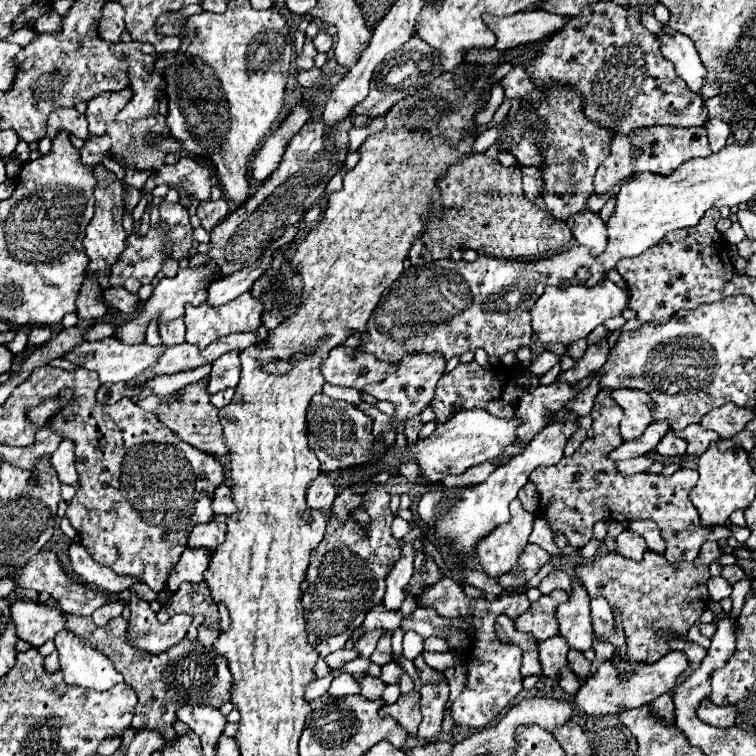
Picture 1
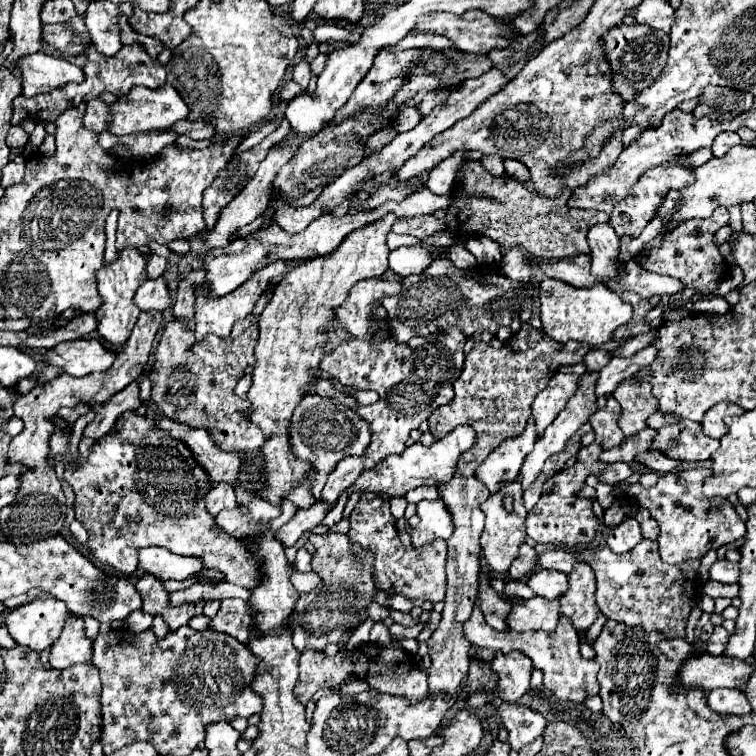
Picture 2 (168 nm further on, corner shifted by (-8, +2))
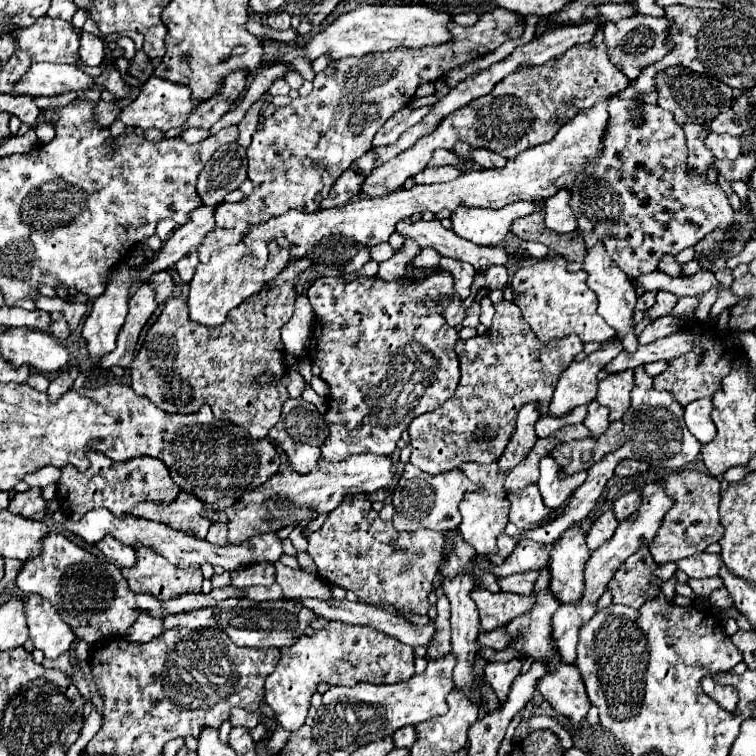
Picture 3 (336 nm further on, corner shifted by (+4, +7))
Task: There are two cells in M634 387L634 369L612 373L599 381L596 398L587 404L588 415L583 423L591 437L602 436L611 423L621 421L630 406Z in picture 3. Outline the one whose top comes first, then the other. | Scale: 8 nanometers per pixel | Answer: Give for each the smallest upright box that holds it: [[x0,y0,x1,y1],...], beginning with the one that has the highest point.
[[595,369,634,423],[583,399,611,439]]

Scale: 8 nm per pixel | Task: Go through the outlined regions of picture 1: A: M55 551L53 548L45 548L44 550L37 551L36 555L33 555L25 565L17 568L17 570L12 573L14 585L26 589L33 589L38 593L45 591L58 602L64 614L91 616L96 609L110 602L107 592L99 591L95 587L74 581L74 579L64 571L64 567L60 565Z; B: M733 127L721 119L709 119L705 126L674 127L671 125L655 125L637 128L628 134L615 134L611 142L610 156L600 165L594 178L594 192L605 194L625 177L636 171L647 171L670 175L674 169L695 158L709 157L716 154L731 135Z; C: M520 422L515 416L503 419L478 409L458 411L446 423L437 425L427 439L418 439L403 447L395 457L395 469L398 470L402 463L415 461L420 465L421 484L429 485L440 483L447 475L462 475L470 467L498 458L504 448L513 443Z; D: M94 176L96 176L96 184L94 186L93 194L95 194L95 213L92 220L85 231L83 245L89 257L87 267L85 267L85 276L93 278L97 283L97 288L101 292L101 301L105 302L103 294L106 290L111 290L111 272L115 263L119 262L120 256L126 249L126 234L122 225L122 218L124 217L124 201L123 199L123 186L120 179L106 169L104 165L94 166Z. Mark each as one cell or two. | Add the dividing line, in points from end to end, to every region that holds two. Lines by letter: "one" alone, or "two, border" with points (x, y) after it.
A: one
B: two, border (705, 126), (708, 146), (713, 153)
C: one
D: one

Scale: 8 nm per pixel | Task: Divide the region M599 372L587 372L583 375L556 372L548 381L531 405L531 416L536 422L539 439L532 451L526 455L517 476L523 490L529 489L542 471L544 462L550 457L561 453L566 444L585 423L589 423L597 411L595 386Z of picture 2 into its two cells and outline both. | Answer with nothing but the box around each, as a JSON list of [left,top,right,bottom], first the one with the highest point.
[[531,372,583,436],[517,372,599,490]]

